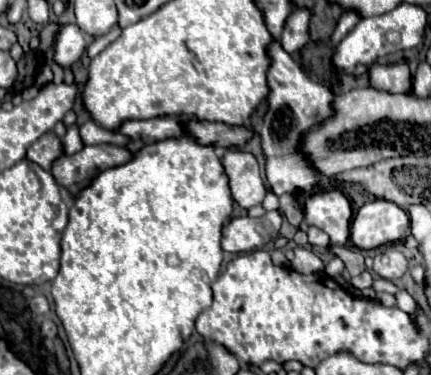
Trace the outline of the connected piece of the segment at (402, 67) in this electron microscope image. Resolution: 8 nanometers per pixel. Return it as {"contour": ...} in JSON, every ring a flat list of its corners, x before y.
{"contour":[[404,60,394,62,394,64,372,64,368,70,368,82,372,88,378,88,390,94,412,92,410,66]]}

